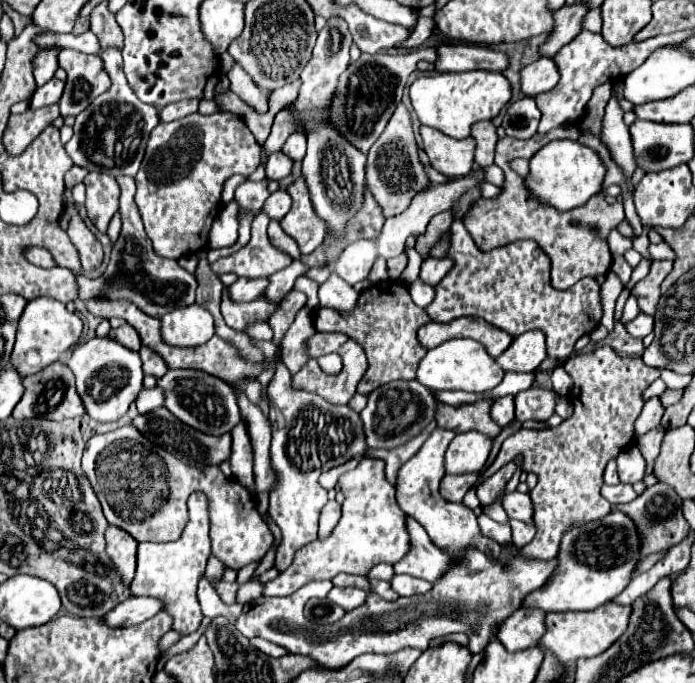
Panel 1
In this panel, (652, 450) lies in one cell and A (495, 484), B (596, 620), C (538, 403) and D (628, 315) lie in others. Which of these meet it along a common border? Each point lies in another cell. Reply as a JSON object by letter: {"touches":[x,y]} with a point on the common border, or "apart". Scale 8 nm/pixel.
{"A":"apart","B":"apart","C":"apart","D":"apart"}

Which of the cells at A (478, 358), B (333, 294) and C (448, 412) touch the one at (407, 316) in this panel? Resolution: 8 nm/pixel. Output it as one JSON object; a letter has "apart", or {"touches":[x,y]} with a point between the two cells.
{"A":{"touches":[419,364]},"B":{"touches":[341,312]},"C":"apart"}

